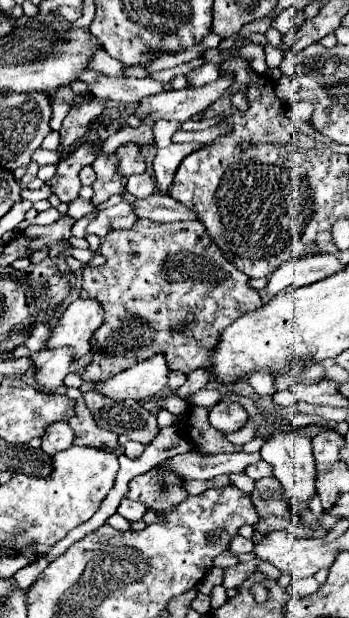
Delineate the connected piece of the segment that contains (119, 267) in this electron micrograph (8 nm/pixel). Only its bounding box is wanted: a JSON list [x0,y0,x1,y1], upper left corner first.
[81,222,263,380]

